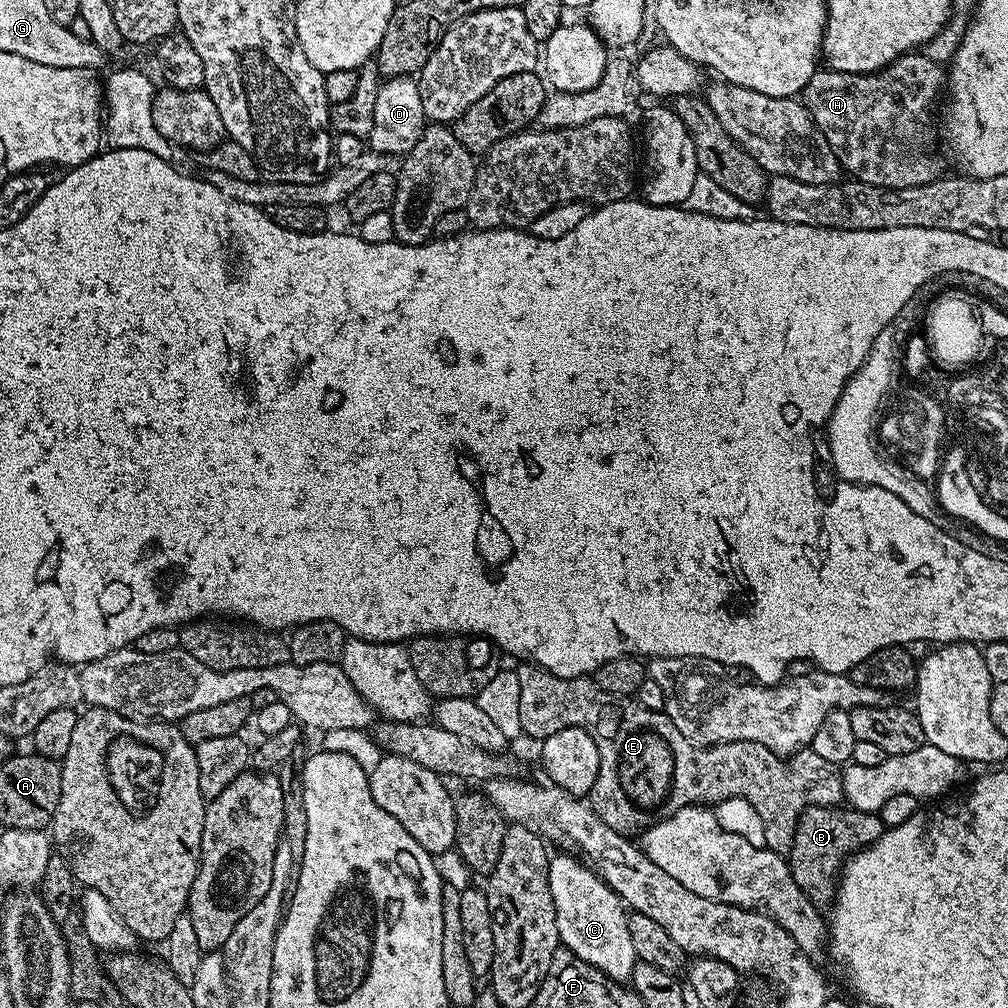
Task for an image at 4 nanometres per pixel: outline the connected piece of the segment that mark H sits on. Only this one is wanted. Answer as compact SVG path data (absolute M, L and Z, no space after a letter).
M913 50L879 72L850 74L817 70L804 88L802 103L826 142L830 142L830 150L834 150L841 169L851 179L879 188L909 188L929 184L945 175L944 160L936 149L936 103L945 92L945 65L931 61L923 51Z

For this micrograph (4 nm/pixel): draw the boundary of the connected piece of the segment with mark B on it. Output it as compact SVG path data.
M814 806L800 816L792 849L786 854L798 890L824 910L836 899L836 885L842 875L842 865L849 856L868 848L884 833L885 824L874 812L859 812L851 806Z

